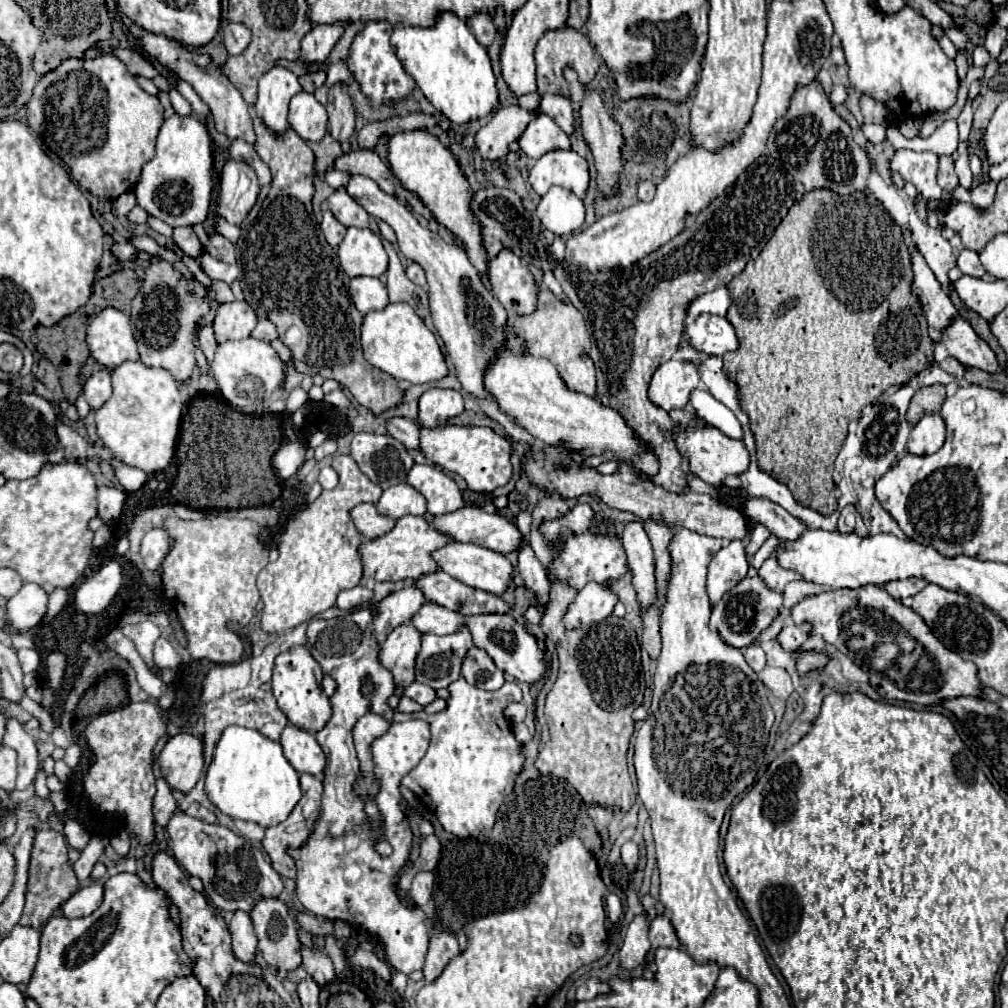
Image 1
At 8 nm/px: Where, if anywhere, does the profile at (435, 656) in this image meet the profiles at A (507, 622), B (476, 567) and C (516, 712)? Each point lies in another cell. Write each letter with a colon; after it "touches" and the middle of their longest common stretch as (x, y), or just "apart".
A: touches (470, 633)
B: apart
C: apart

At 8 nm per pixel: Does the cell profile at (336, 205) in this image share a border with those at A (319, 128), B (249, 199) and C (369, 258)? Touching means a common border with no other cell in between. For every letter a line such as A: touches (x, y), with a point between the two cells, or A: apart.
A: apart
B: apart
C: touches (357, 226)

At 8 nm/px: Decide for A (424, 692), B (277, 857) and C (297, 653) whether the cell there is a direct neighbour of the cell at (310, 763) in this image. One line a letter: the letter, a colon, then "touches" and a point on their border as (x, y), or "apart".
A: apart
B: touches (310, 773)
C: touches (302, 728)

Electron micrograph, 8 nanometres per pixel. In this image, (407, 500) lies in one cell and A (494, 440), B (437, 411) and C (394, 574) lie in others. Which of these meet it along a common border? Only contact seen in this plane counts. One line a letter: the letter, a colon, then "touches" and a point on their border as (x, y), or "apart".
A: apart
B: apart
C: touches (410, 514)

